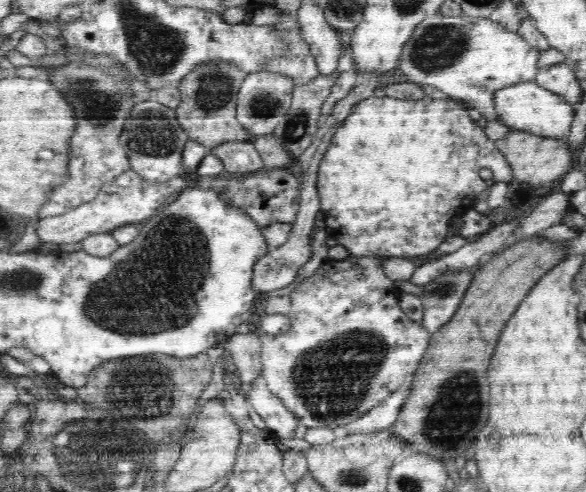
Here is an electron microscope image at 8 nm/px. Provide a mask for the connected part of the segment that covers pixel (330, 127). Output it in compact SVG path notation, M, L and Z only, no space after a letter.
M363 72L359 74L359 80L356 82L355 87L351 89L341 101L338 101L332 109L332 112L325 118L320 128L314 133L313 143L305 149L305 151L298 157L297 165L301 167L302 179L300 183L300 205L295 225L291 229L289 239L279 247L269 246L269 251L265 257L261 257L255 267L253 267L253 290L257 290L260 294L275 289L287 287L290 283L295 281L299 273L299 269L311 259L311 238L315 233L315 215L320 211L319 192L317 192L317 176L319 176L319 167L321 159L325 155L331 139L335 135L337 128L345 121L345 118L351 113L354 105L359 101L363 101L368 97L373 96L375 89L383 87L381 84L381 72Z

